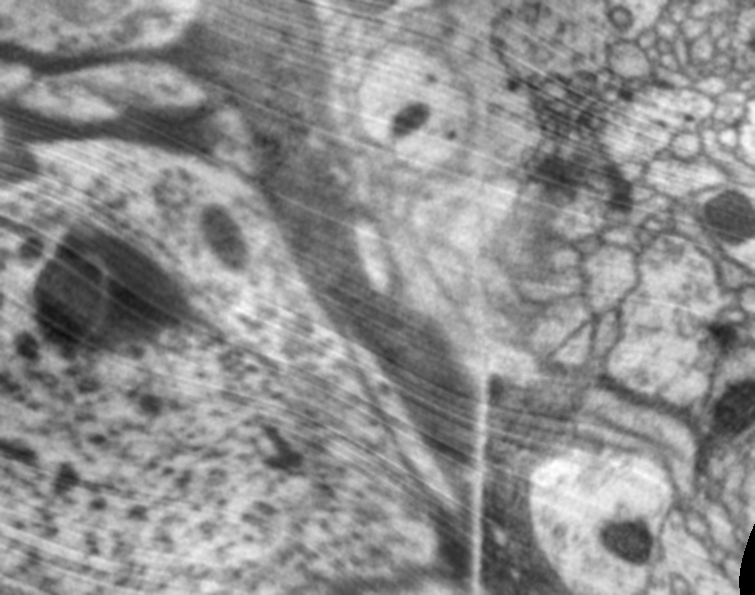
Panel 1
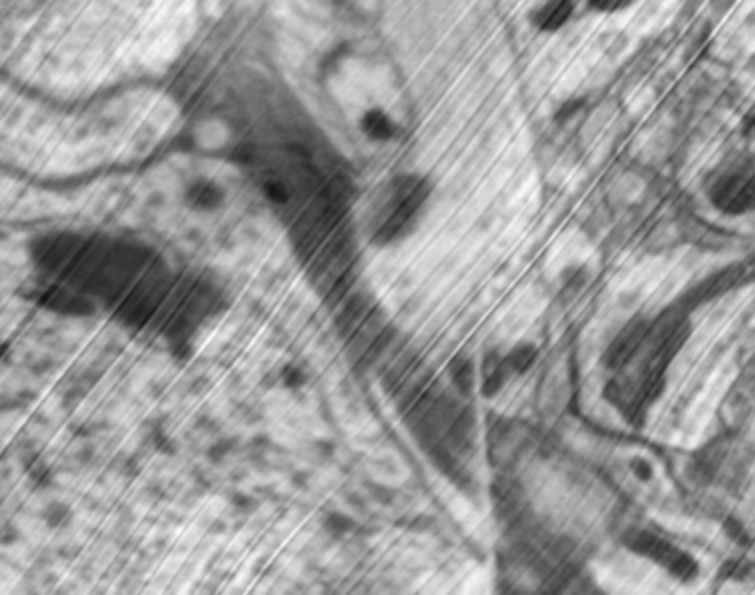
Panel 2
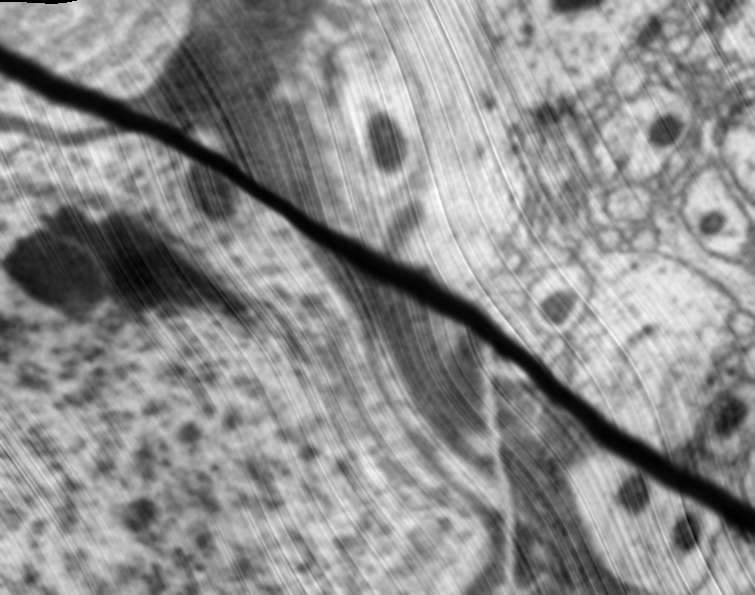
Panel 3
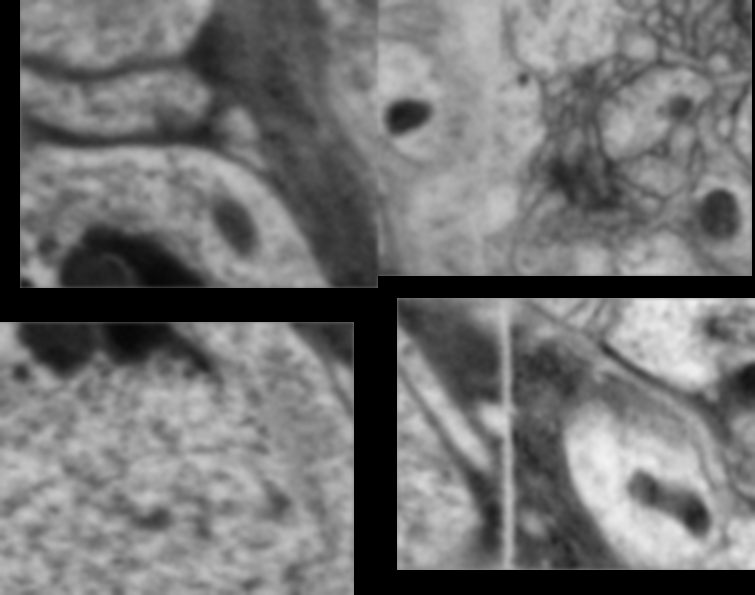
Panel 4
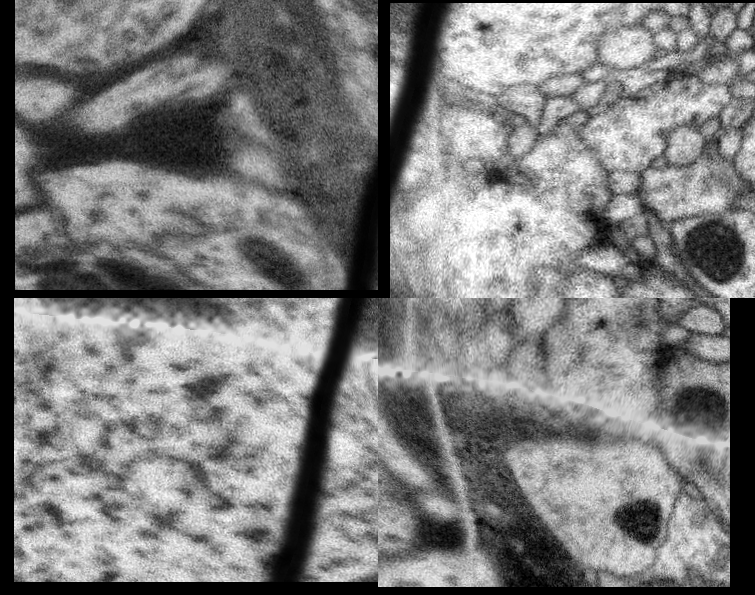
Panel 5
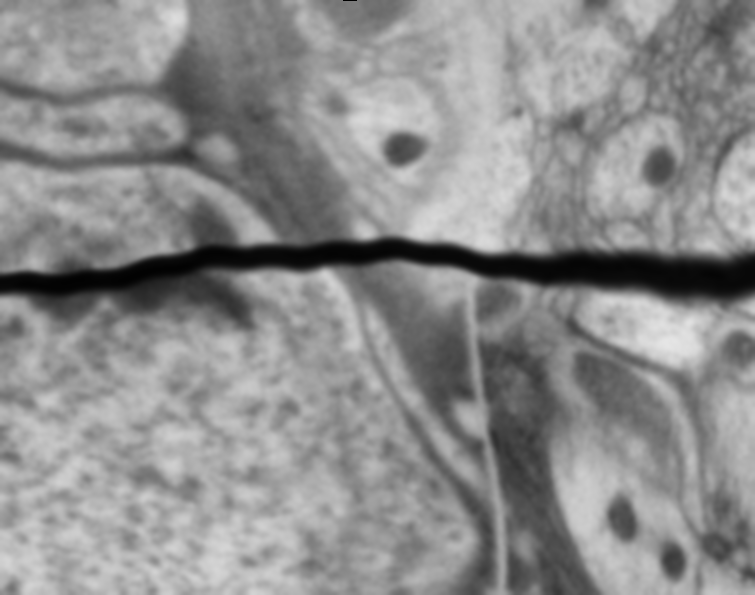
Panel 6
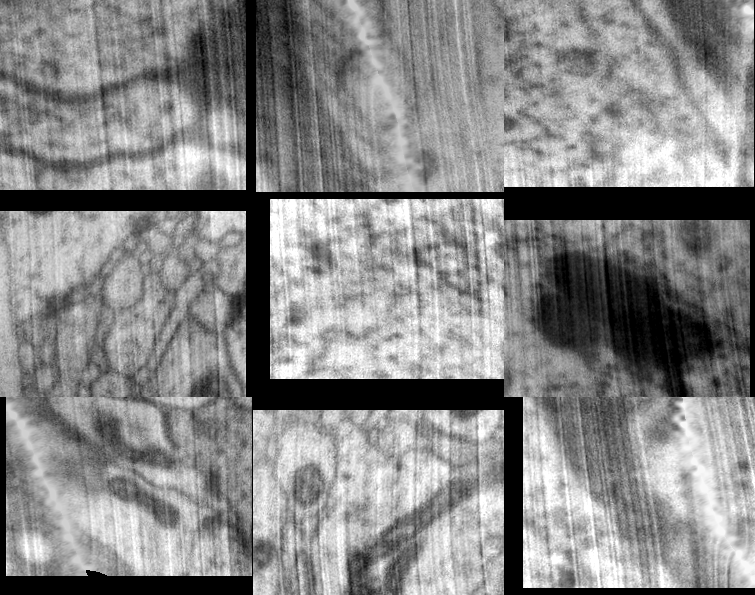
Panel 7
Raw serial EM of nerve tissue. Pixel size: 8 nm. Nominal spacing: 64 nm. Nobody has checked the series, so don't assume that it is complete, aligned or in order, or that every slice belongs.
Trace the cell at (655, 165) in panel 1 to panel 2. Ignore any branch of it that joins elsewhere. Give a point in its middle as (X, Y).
(627, 189)

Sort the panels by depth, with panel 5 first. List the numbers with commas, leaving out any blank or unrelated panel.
5, 1, 4, 6, 3, 7, 2

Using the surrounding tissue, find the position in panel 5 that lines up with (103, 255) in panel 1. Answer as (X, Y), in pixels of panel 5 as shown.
(102, 269)

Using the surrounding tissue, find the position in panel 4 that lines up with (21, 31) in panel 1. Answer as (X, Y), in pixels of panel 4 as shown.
(58, 38)

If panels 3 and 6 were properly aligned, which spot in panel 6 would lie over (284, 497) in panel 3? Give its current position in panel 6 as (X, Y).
(286, 497)

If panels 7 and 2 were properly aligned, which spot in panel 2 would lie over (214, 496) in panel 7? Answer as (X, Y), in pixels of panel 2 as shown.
(736, 540)

